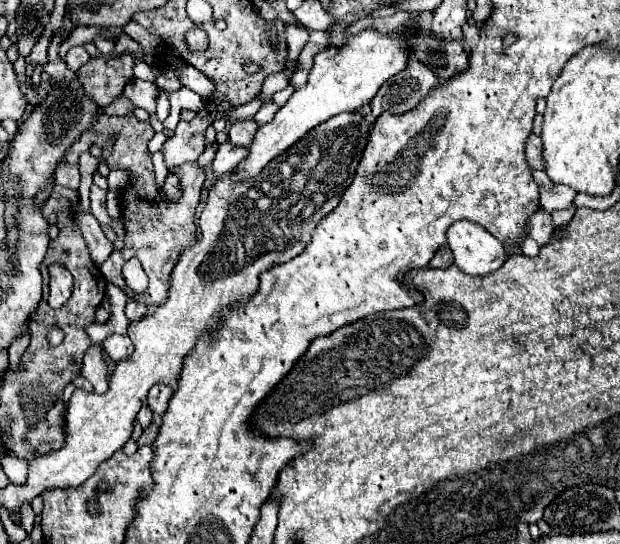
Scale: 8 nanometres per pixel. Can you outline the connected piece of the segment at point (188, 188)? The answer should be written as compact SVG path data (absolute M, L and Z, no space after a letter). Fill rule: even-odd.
M100 112L94 120L94 126L84 132L84 136L80 140L76 140L76 144L72 144L72 148L90 148L92 144L100 144L104 146L104 142L108 140L108 130L118 130L118 140L114 142L114 152L106 158L110 170L124 170L130 174L130 182L128 186L120 192L120 206L122 206L122 218L126 224L126 234L124 234L124 250L122 252L112 252L108 256L108 260L100 266L100 272L104 274L104 278L112 284L116 284L120 290L124 290L124 294L136 302L144 302L146 306L160 306L164 304L166 296L168 296L168 278L172 268L176 266L176 262L180 260L180 254L192 246L196 242L196 226L194 226L194 212L200 200L200 190L204 184L204 168L198 166L196 162L192 164L182 164L180 168L172 168L170 172L178 176L180 180L180 188L182 188L182 196L178 200L168 200L162 186L158 186L156 178L154 178L154 168L152 168L152 160L150 160L150 152L148 152L148 144L150 138L154 136L154 130L150 130L150 126L140 126L138 118L132 116L108 116L104 112ZM130 258L138 258L142 262L144 272L150 278L148 288L142 294L132 292L122 274L120 268L126 260Z

